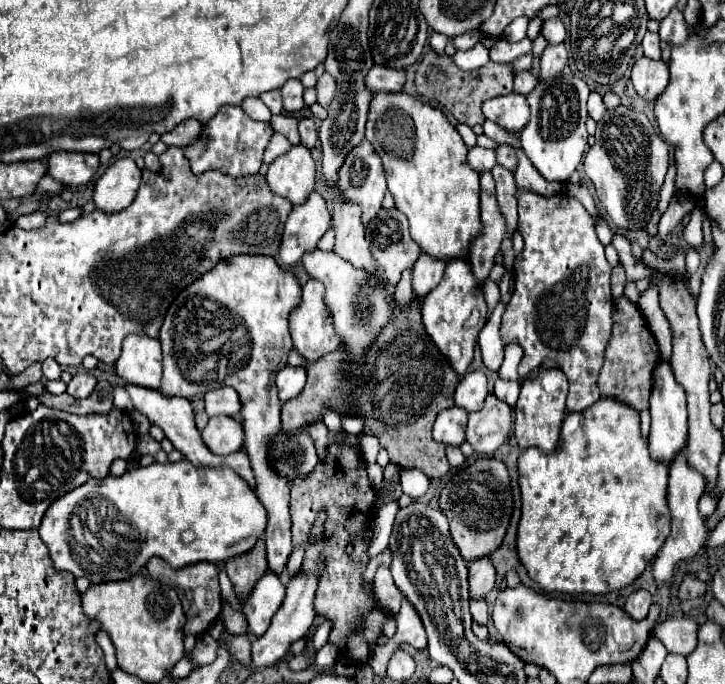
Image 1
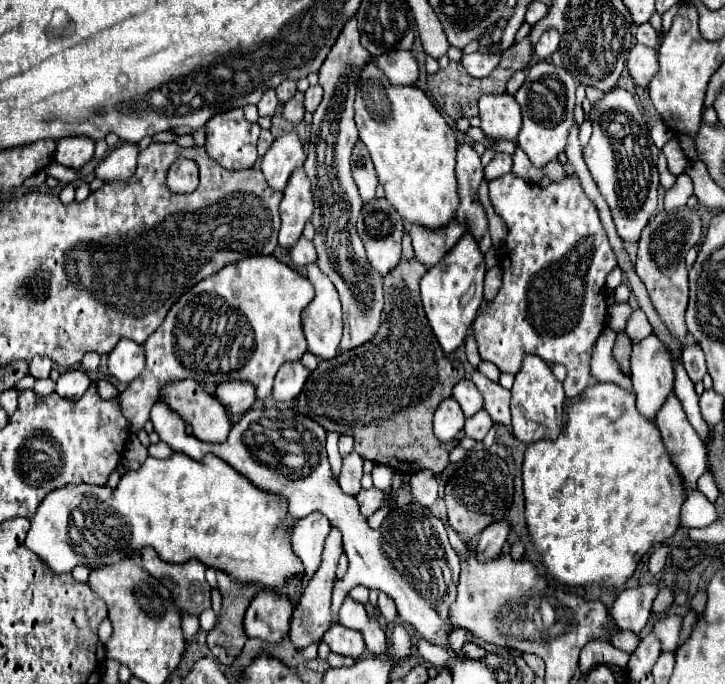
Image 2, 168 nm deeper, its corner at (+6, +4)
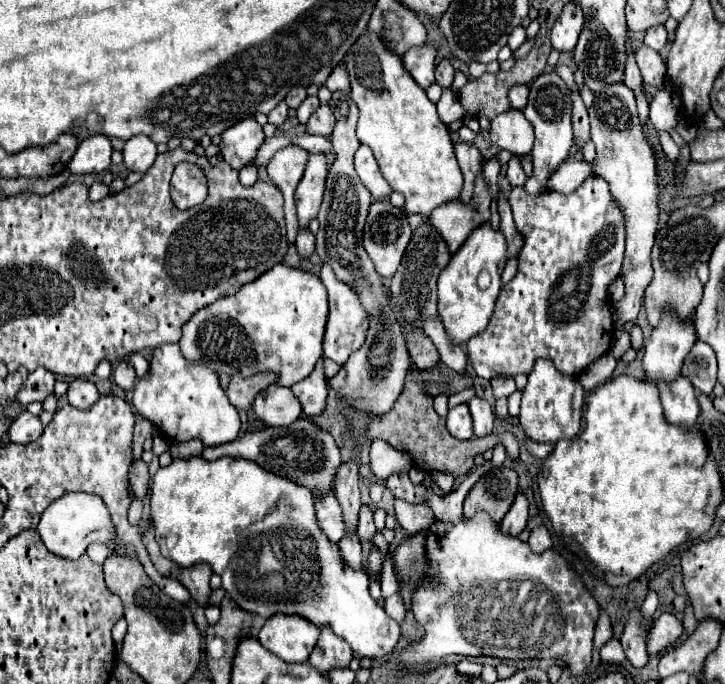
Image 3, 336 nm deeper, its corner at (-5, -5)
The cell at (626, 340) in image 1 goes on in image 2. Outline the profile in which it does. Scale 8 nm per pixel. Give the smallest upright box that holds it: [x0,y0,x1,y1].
[613,333,631,375]

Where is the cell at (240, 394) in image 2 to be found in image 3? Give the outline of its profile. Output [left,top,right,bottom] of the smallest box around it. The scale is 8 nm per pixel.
[252,384,302,426]

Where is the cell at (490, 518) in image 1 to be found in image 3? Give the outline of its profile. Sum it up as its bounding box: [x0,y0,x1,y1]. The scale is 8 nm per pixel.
[464,466,518,524]

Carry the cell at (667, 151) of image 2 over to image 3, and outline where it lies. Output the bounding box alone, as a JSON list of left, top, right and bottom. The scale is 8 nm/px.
[659,132,680,158]

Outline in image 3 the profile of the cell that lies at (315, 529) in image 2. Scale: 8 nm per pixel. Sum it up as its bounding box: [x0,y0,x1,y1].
[316,494,344,544]

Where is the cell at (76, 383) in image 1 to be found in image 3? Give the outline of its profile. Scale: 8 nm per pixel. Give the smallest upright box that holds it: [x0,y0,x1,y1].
[68,380,100,410]

